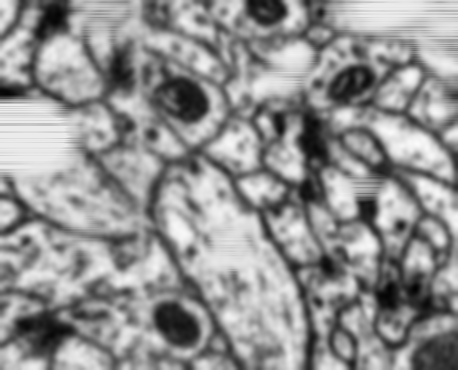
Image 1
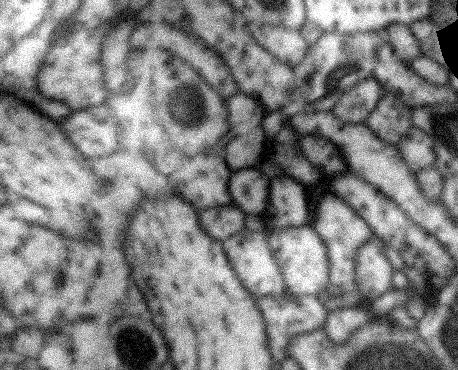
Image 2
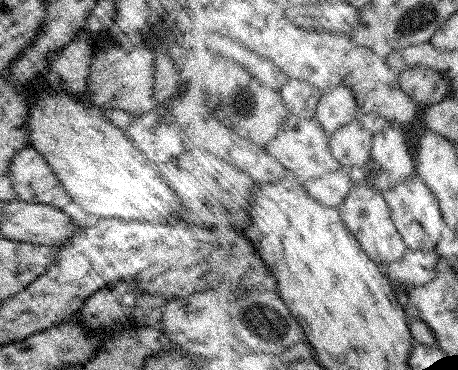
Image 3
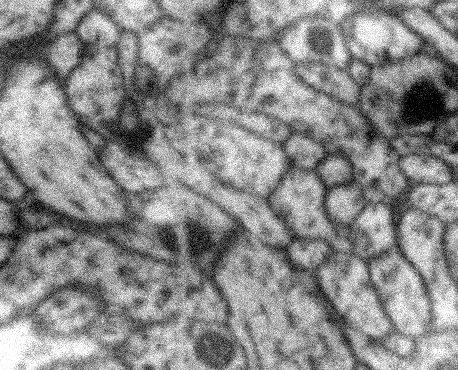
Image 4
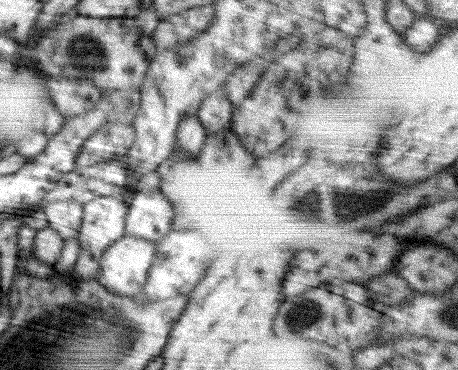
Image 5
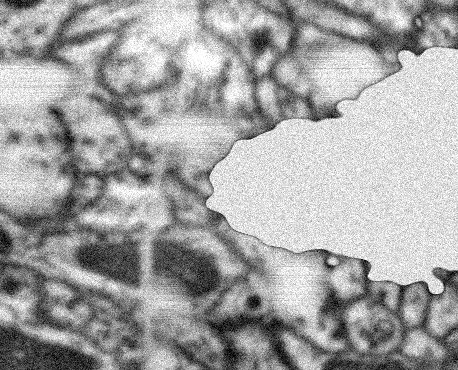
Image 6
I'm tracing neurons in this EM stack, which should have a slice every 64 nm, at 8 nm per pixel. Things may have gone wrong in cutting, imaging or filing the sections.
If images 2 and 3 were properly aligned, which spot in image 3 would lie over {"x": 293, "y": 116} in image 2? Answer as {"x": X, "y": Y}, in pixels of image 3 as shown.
{"x": 386, "y": 59}

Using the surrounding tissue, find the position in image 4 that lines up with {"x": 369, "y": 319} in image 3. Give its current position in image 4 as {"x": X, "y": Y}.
{"x": 310, "y": 347}

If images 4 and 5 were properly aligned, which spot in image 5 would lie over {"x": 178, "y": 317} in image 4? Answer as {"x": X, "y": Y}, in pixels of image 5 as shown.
{"x": 339, "y": 280}

